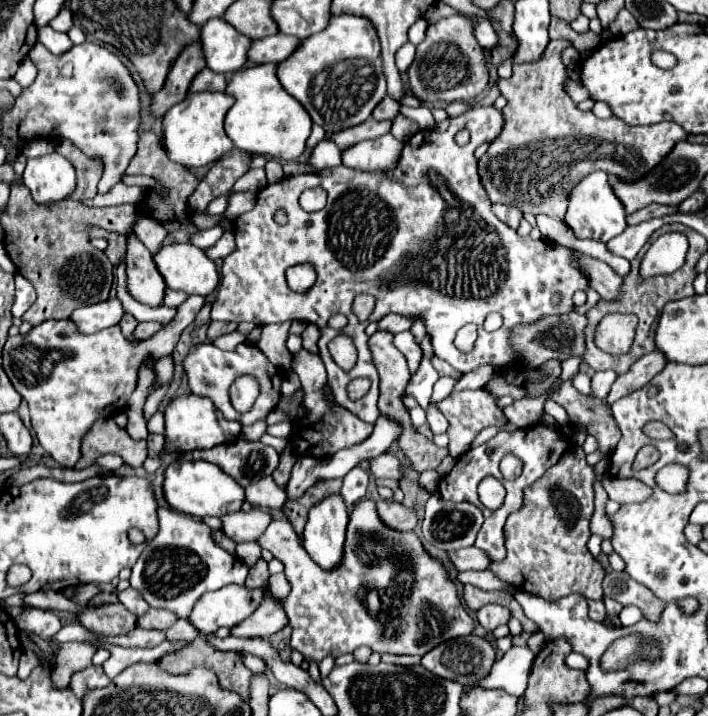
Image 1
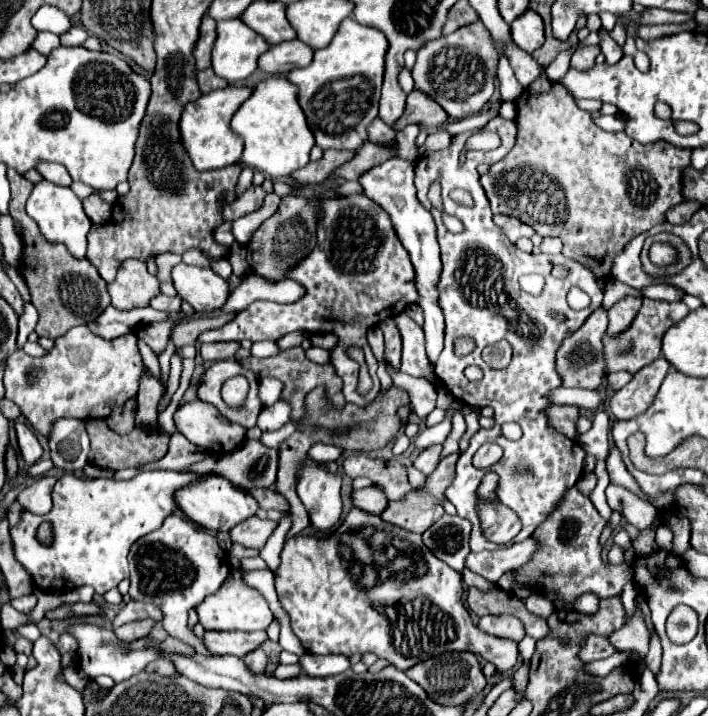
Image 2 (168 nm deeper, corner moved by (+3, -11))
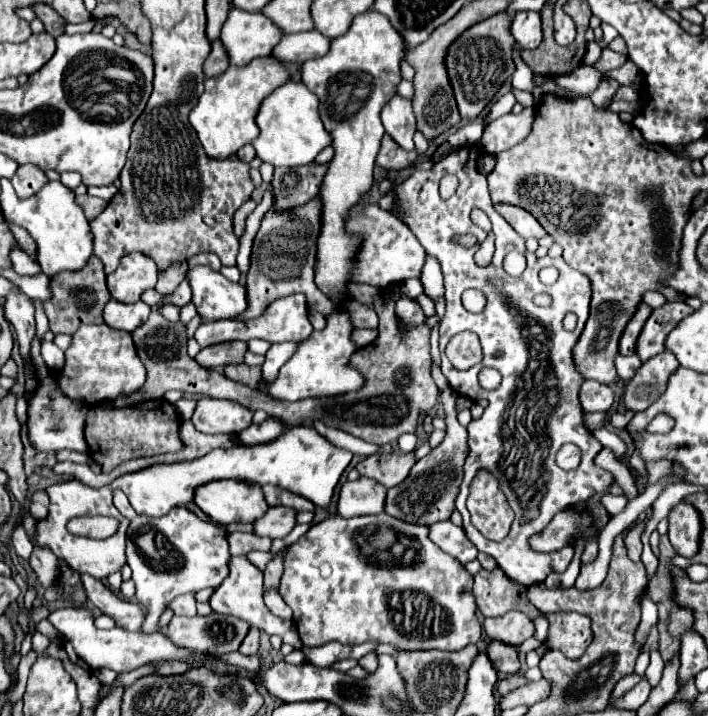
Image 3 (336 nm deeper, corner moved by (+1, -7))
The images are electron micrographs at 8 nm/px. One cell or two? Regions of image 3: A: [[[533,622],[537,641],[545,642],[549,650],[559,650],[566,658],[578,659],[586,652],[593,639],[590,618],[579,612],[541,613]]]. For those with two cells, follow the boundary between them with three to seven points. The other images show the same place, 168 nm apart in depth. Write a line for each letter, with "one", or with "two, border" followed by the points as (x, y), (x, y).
A: two, border (547, 613), (548, 631), (544, 641)

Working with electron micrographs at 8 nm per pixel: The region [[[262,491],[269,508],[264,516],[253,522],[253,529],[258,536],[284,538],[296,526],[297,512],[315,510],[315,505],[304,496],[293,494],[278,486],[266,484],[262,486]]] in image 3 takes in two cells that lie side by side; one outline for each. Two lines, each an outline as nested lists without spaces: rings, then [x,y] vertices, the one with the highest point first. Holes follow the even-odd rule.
[[[266,484],[262,486],[262,491],[264,492],[268,507],[287,506],[297,509],[297,512],[302,512],[304,510],[313,512],[315,510],[315,505],[307,498],[304,498],[304,496],[293,494],[288,490],[278,488],[278,486]]]
[[[287,506],[269,507],[264,516],[253,522],[255,534],[272,539],[284,538],[296,526],[297,509]]]

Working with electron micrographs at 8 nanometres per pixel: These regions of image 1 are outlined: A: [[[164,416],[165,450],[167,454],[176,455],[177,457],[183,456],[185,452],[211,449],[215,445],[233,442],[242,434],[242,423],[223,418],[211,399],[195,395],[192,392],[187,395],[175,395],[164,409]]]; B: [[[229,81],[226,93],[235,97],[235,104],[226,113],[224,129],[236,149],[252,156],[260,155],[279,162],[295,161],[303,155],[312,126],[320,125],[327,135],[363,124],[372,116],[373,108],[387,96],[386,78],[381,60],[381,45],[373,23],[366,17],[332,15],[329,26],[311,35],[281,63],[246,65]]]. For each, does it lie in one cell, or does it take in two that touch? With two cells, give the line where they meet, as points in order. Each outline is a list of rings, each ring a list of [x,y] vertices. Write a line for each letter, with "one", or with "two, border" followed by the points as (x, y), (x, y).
A: one
B: two, border (278, 64), (276, 68), (278, 81), (303, 107), (314, 123)

